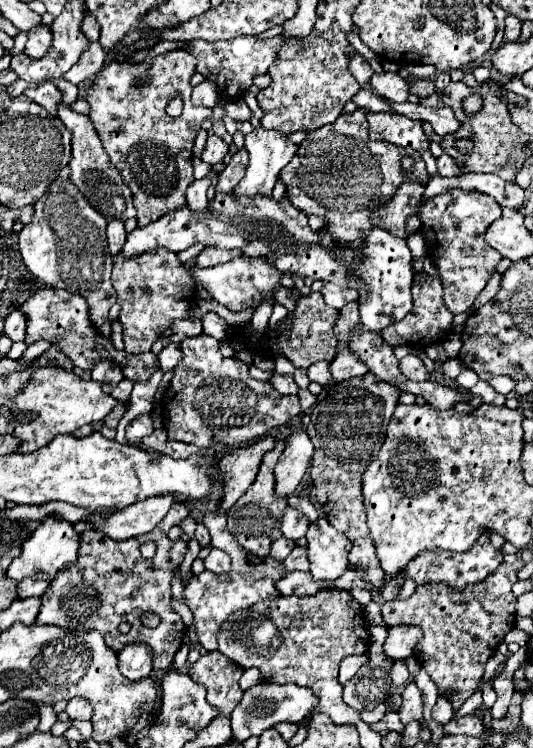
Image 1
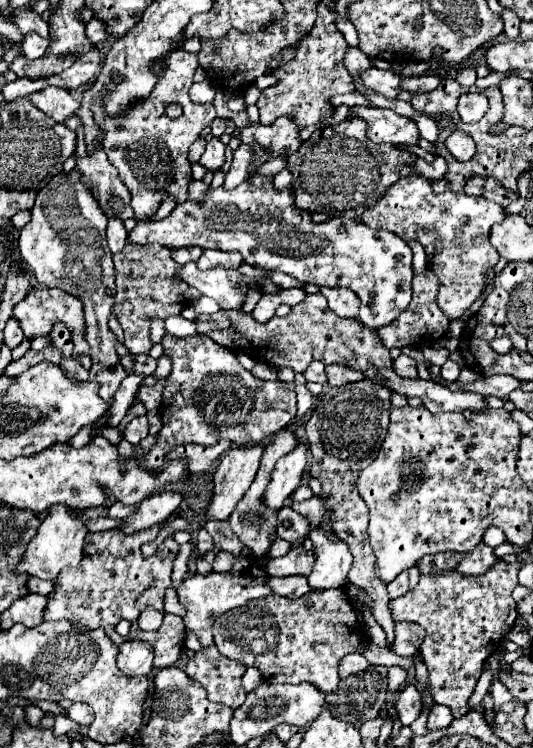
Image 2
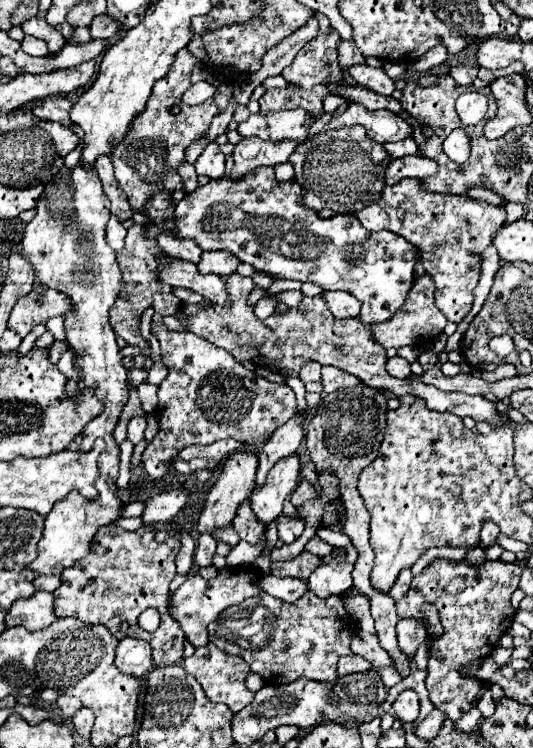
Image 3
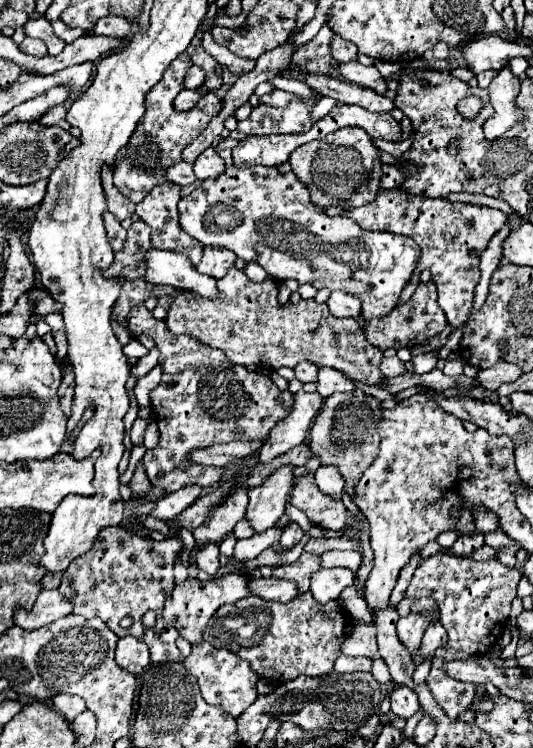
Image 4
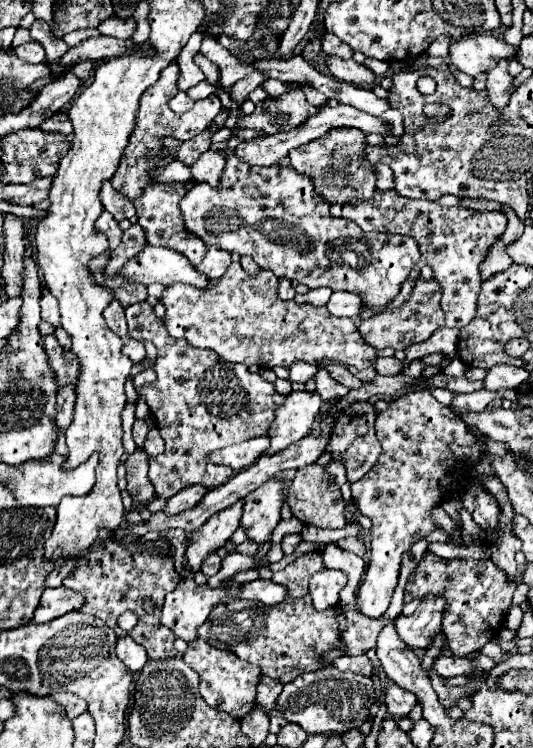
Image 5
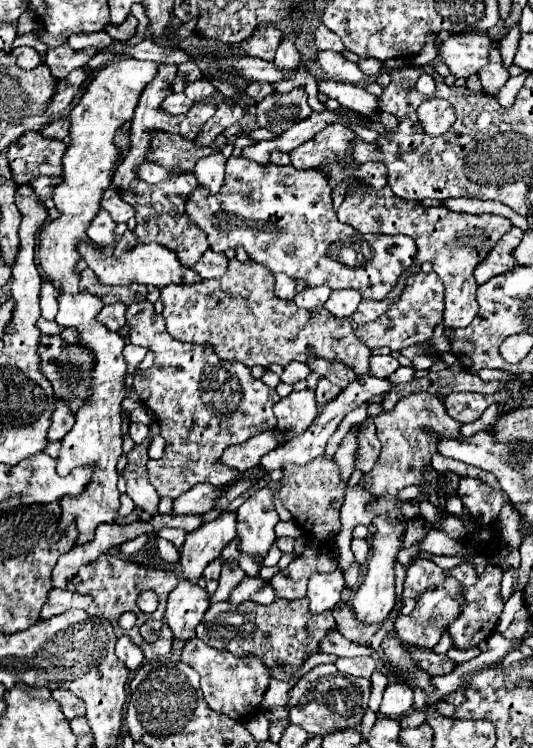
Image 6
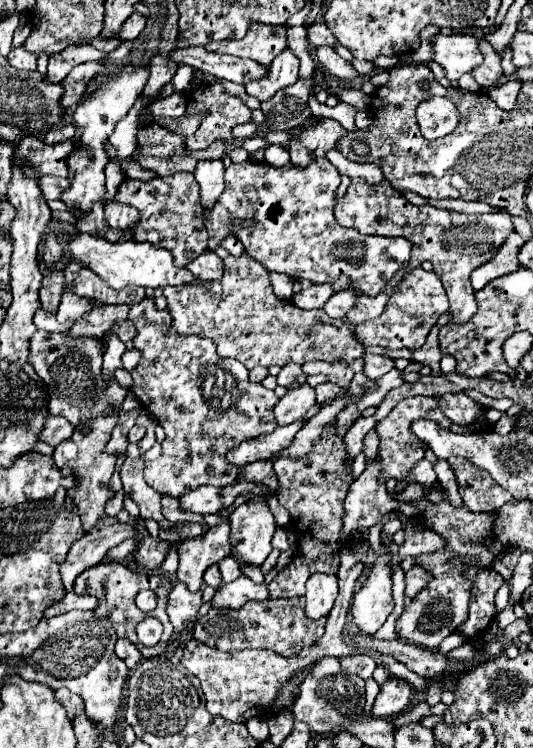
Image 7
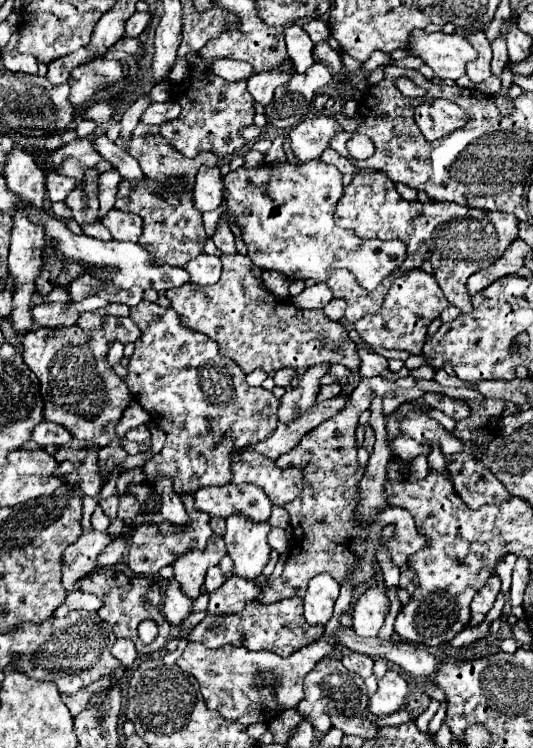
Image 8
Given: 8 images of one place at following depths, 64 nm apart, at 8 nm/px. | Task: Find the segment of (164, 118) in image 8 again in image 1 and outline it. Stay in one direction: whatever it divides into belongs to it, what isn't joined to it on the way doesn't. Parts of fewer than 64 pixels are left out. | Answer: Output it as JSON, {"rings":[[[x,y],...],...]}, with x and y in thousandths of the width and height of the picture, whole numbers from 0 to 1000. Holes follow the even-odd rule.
{"rings":[[[383,107],[379,112],[364,115],[364,123],[360,123],[360,139],[364,142],[383,142],[383,144],[402,144],[413,134],[413,126],[409,126],[409,118],[405,112],[398,112],[394,107]]]}

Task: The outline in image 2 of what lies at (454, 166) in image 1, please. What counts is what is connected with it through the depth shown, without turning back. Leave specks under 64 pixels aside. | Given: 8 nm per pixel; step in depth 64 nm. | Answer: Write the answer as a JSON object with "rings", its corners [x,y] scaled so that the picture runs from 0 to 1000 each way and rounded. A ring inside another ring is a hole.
{"rings":[[[818,209],[814,219],[799,219],[795,214],[780,217],[780,230],[803,241],[818,241],[818,238],[831,238],[841,227],[837,215],[827,209]]]}

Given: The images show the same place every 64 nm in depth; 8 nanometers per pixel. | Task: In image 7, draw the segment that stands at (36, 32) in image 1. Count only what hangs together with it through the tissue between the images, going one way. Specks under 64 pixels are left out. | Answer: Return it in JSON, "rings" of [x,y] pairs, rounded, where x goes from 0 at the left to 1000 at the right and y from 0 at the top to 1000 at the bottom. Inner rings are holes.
{"rings":[[[41,61],[23,64],[15,80],[30,94],[68,94],[68,75],[60,75],[60,70],[53,70]]]}

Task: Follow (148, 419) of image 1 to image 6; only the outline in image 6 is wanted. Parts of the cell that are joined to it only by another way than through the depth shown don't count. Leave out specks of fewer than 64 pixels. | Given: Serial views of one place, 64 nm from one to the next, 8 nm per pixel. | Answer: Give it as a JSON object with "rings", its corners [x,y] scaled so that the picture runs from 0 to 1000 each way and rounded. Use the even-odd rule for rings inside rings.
{"rings":[[[255,564],[244,567],[244,586],[248,586],[255,594],[266,594],[278,580],[281,580],[281,572],[278,572],[274,567],[255,567]]]}

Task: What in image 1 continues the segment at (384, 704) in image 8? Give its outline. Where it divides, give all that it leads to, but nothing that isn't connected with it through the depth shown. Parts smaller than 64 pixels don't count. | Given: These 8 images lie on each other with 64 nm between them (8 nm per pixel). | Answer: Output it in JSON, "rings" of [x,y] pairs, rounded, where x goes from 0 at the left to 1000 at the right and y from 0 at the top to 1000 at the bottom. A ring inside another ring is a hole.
{"rings":[[[773,909],[758,925],[758,939],[754,939],[754,947],[750,947],[750,963],[758,968],[773,965],[773,963],[788,963],[792,960],[792,947],[795,947],[795,936],[792,936],[792,922],[780,917],[780,912]]]}

